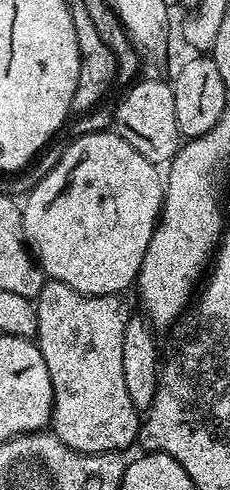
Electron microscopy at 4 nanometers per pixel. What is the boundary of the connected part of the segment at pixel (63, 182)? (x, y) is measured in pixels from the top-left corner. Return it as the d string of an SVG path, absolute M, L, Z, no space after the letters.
M115 130L96 131L93 135L84 135L76 139L60 155L60 160L37 181L28 195L28 200L23 200L22 214L24 217L24 237L36 260L44 268L44 274L49 280L64 283L83 295L120 295L124 290L131 288L140 272L142 257L146 253L146 245L150 245L150 237L156 232L156 225L160 218L160 209L164 206L164 183L162 175L158 172L157 164L150 162L134 145L130 145Z

